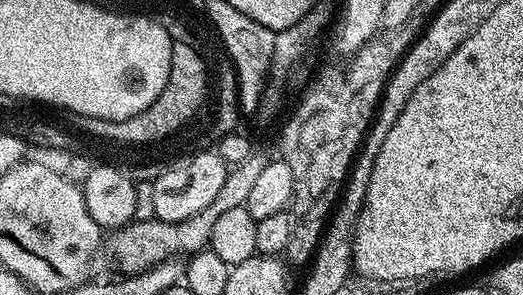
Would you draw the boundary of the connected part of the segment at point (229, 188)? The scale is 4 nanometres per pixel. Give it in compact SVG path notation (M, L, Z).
M254 151L246 161L232 166L228 170L226 182L223 183L218 197L193 218L183 219L181 222L165 222L158 219L140 221L137 219L130 225L110 232L107 237L107 253L109 249L114 263L125 275L141 273L164 261L185 255L181 253L186 253L186 255L200 253L208 246L211 227L215 227L215 219L219 219L219 215L223 215L223 211L231 211L231 207L244 206L247 203L247 194L253 189L259 174L263 172L263 167L267 167L270 159L270 154Z

